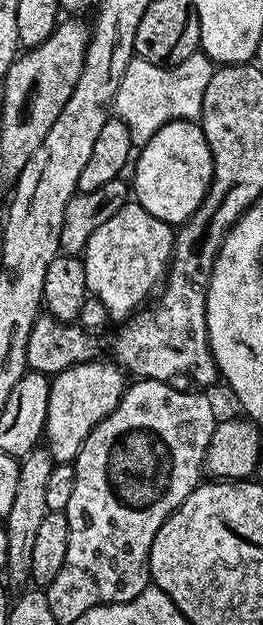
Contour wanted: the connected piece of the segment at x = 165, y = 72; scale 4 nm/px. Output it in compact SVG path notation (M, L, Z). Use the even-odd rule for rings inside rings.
M204 53L187 57L174 67L160 67L151 61L134 57L119 81L119 89L113 98L112 110L116 118L127 125L134 144L140 145L151 141L163 125L176 119L200 120L203 109L203 93L207 93L207 84L215 70L213 60Z

